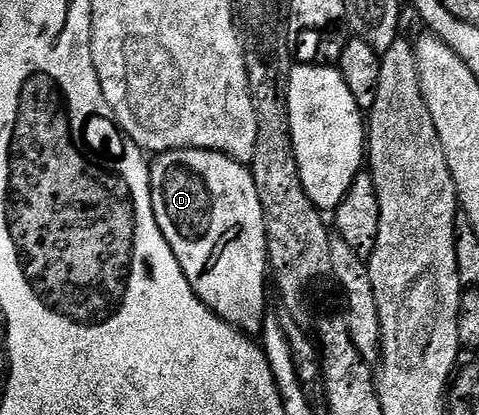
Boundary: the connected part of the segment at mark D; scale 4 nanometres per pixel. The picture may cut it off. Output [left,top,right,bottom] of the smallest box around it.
[149,148,269,333]

